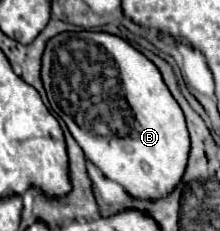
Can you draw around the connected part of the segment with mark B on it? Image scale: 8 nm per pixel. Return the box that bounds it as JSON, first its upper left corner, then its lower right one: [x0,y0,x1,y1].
[41,31,191,201]

